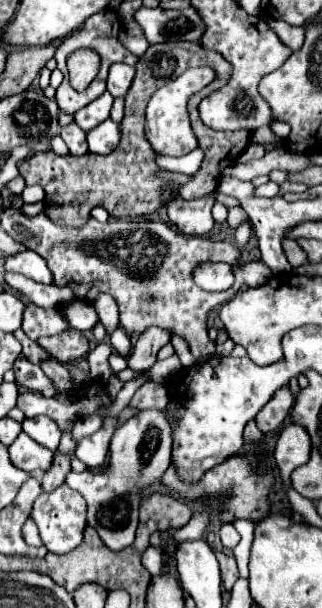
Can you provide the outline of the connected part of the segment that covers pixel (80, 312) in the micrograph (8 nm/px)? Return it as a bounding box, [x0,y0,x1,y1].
[65,303,97,331]

